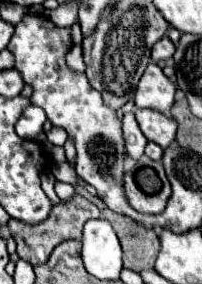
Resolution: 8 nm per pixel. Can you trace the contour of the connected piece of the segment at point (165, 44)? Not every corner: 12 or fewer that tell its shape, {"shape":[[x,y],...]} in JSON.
{"shape":[[167,36],[151,48],[153,62],[167,60],[175,52]]}

